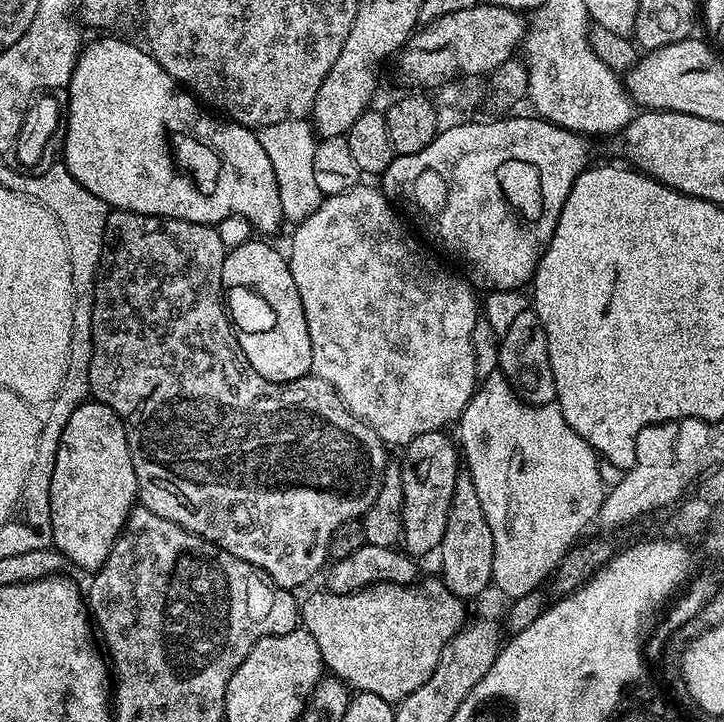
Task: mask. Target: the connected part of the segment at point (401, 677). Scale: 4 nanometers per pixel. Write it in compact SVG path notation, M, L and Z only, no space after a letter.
M421 579L410 584L374 584L341 596L321 590L302 600L299 605L302 627L314 634L314 642L318 642L325 669L336 679L343 680L349 689L378 694L378 698L393 706L414 694L414 690L418 690L418 686L422 686L422 682L434 674L434 666L438 666L438 658L446 642L460 633L466 623L465 601L455 596L445 586L443 579L435 579Z

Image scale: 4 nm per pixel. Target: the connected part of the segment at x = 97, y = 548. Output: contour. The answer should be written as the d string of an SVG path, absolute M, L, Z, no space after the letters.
M94 399L82 402L74 410L74 414L70 414L60 435L54 458L54 474L50 482L51 547L61 552L71 567L73 564L74 567L88 572L87 574L96 573L106 562L137 500L134 462L124 423L118 418L118 414L114 414L114 410L110 410L110 406Z

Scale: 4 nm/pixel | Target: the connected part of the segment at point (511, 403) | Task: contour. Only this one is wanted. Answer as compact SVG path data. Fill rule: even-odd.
M498 370L479 381L476 393L470 398L466 410L462 410L458 421L459 428L458 444L462 449L462 460L466 465L467 475L471 476L474 482L474 490L478 490L478 502L482 502L482 510L486 514L486 522L490 522L490 534L494 536L492 584L502 595L508 596L507 598L530 594L531 591L539 589L543 585L543 580L551 572L555 573L559 569L560 559L570 551L573 544L577 543L585 535L585 533L583 534L584 527L597 519L606 493L604 476L600 473L601 461L598 459L596 451L578 433L570 430L566 418L560 413L559 407L555 403L538 405L524 403L516 395L512 385L508 383L508 379Z

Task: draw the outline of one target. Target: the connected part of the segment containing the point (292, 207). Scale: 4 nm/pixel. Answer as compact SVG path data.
M293 118L274 122L270 126L259 129L262 150L270 157L270 166L274 166L274 178L278 178L278 194L282 198L282 214L289 225L300 224L318 210L322 193L318 190L318 182L314 182L314 150L318 137L313 125L304 118Z

